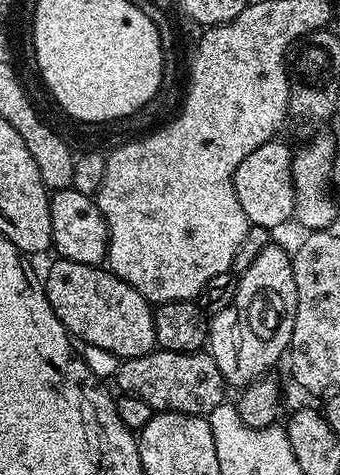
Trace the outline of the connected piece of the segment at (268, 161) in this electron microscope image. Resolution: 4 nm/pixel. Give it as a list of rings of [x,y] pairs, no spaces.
[[[280,142],[258,145],[258,149],[249,153],[234,173],[234,193],[238,193],[238,205],[242,205],[242,213],[246,213],[253,227],[280,227],[287,219],[293,218],[296,209],[296,186],[292,180],[294,151]]]

